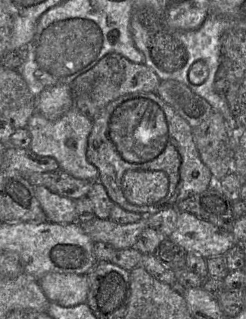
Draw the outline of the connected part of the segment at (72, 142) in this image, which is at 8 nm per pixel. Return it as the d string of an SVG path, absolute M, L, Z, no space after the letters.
M76 107L56 120L49 120L35 112L29 118L26 127L31 135L29 149L38 156L54 158L61 171L77 179L98 181L98 169L86 157L88 136L92 126L92 120L79 112Z

